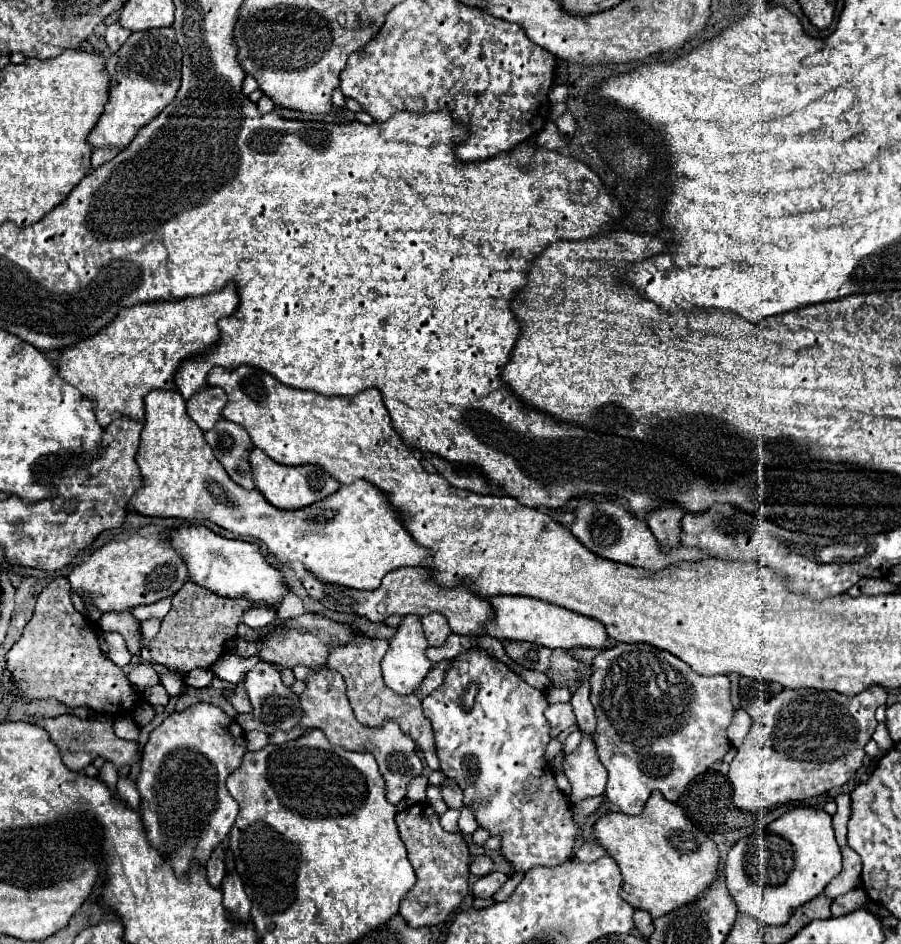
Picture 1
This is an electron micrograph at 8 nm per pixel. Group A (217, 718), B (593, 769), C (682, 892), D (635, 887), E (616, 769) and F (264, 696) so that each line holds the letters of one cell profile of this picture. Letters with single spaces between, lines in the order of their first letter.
A
B
C D
E
F

